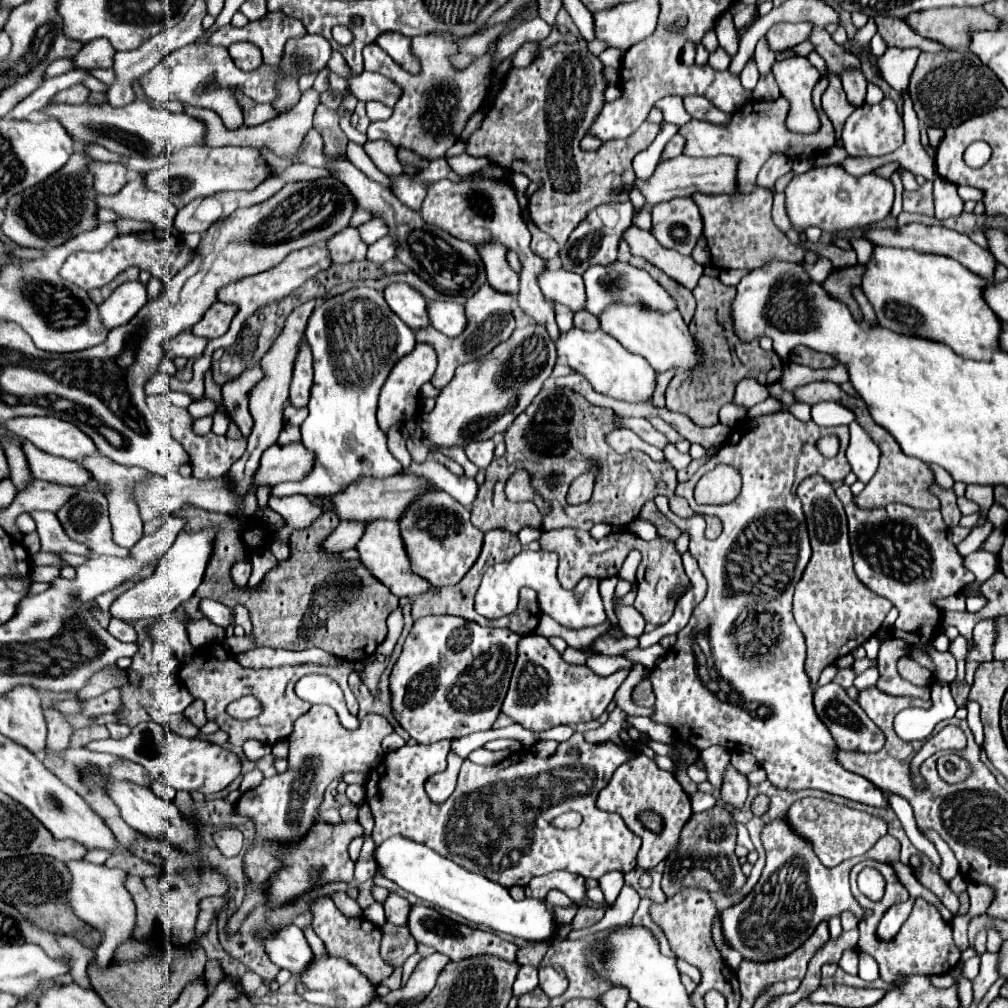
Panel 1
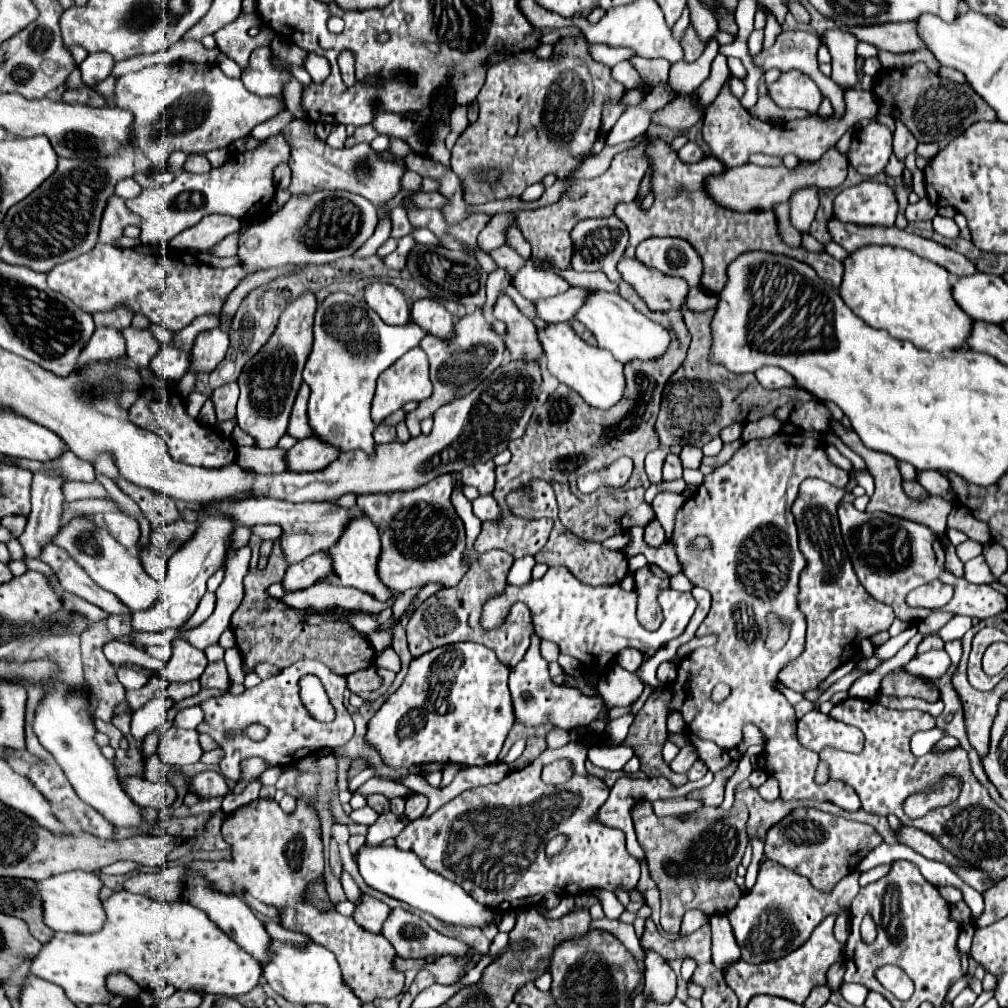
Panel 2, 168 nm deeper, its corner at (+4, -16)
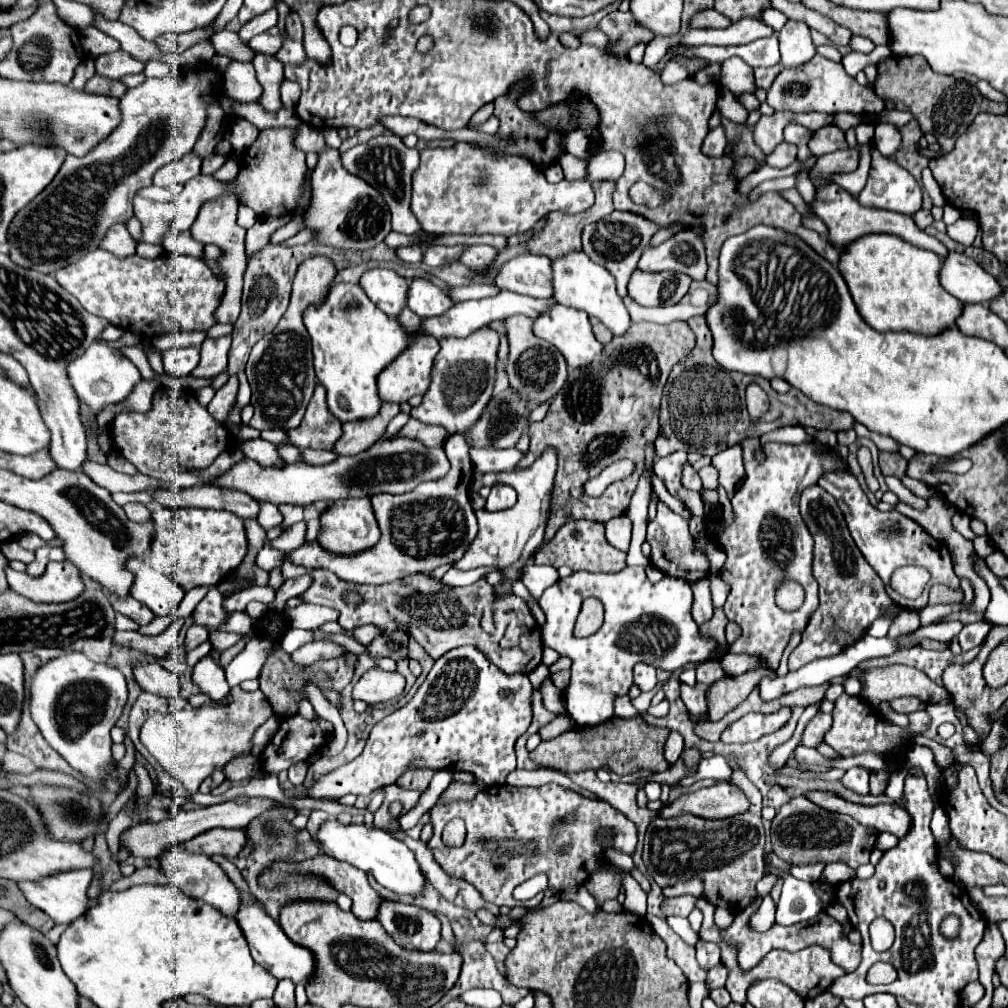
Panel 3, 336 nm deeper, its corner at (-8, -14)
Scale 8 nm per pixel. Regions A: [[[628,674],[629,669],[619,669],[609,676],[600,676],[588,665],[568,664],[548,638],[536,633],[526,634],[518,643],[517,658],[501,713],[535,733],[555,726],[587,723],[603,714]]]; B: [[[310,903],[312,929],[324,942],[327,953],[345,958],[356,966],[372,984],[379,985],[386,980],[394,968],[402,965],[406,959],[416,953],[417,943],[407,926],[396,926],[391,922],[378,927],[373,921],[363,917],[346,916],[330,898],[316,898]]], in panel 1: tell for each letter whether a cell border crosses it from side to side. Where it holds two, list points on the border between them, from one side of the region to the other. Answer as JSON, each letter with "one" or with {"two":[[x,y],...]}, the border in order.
{"A":"one","B":{"two":[[381,927],[382,936],[379,953],[385,961],[394,967]]}}

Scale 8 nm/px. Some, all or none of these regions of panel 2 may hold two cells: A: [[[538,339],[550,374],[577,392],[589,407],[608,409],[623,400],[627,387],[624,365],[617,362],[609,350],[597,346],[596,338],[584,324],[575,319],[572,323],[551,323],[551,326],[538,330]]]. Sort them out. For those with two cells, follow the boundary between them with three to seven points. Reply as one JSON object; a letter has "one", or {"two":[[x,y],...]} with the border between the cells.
{"A":{"two":[[571,323],[571,329],[578,336],[588,343],[596,345]]}}

